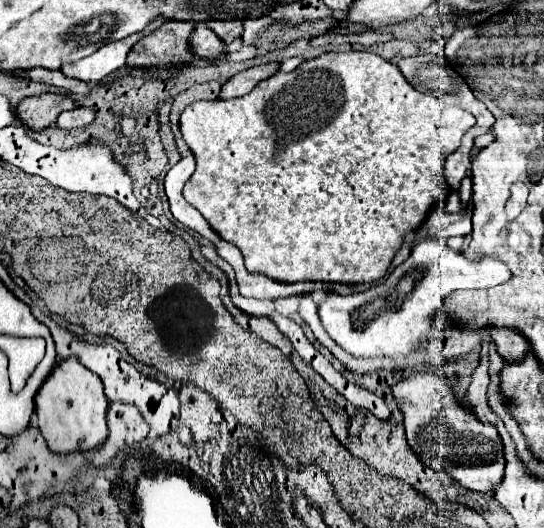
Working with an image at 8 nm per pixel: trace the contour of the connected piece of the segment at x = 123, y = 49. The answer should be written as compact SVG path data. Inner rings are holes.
M158 17L152 23L146 27L146 31L142 33L134 33L130 35L128 39L120 39L116 43L108 43L104 45L100 51L96 51L94 55L90 57L84 57L76 63L64 63L60 67L60 71L66 75L66 77L74 77L74 79L80 79L80 81L100 81L104 79L106 75L110 75L112 71L120 69L124 63L126 63L126 55L130 51L130 47L144 35L148 35L165 23L166 20L163 17Z

